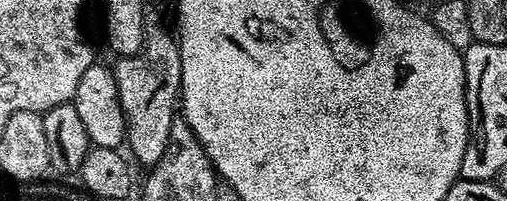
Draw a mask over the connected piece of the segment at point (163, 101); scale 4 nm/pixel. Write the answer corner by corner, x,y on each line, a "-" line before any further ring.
153,21
145,35
145,49
126,58
118,57
112,67
119,88
119,102
125,113
125,142
132,161
152,168
167,152
171,124
179,110
181,51
176,37
161,22

